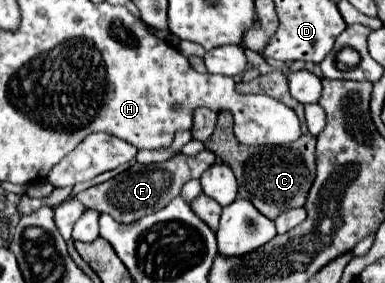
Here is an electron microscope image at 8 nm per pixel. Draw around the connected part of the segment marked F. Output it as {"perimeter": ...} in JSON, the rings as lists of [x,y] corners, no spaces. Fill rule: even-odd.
{"perimeter":[[[203,150],[197,156],[179,154],[161,164],[145,164],[143,166],[143,164],[135,162],[131,168],[127,168],[119,176],[99,184],[99,186],[91,186],[91,188],[75,194],[73,198],[81,200],[81,204],[85,204],[87,208],[111,214],[115,220],[129,224],[129,222],[143,218],[145,214],[153,214],[161,208],[165,208],[181,192],[185,182],[189,182],[191,178],[199,178],[213,162],[215,162],[215,154],[209,150]]]}

